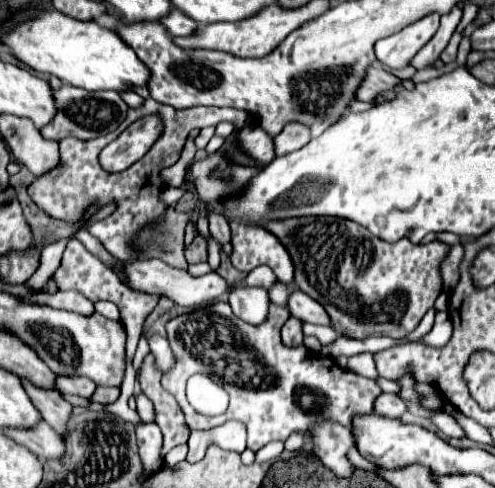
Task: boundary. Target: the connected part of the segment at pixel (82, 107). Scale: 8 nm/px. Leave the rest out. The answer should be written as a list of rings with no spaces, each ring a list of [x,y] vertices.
[[[62,85],[58,91],[54,91],[56,101],[56,117],[52,123],[44,125],[40,133],[46,139],[60,141],[64,137],[76,137],[76,139],[94,139],[100,135],[108,135],[110,131],[118,129],[118,125],[124,121],[128,105],[120,99],[116,91],[84,91],[72,85]]]

